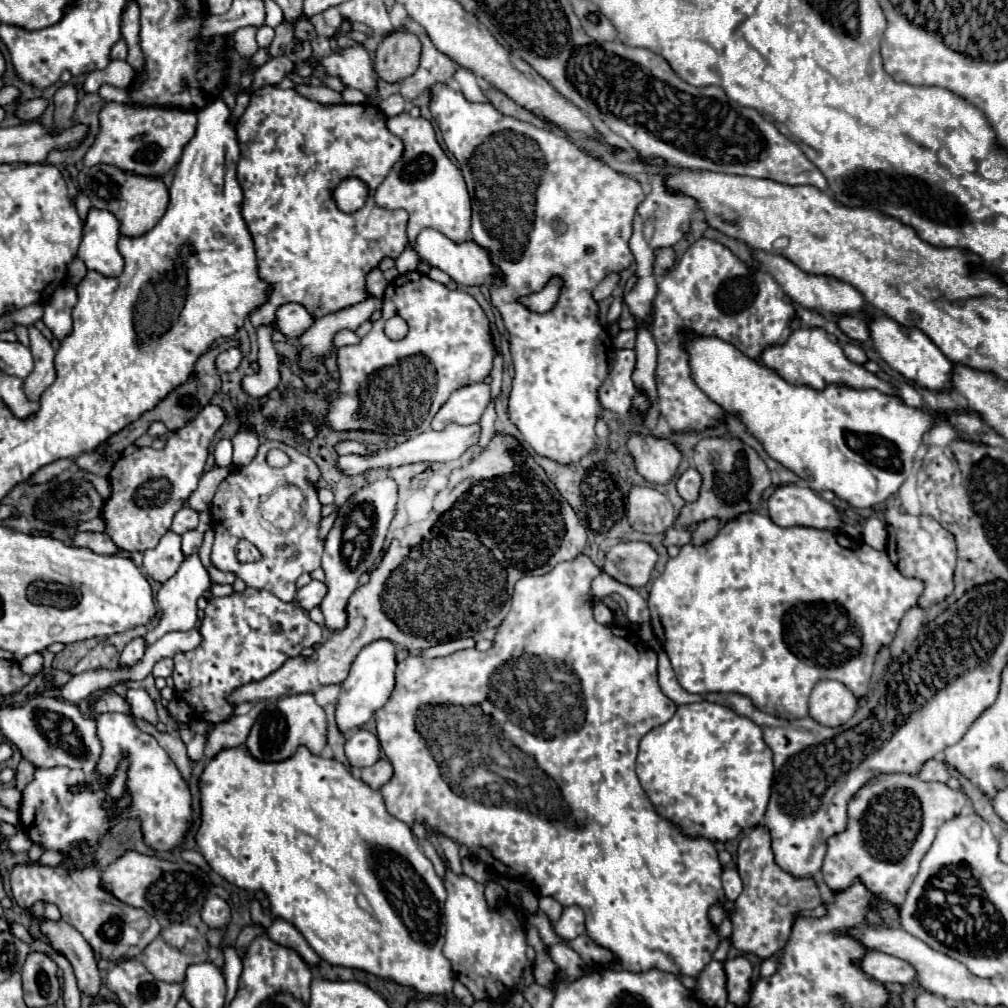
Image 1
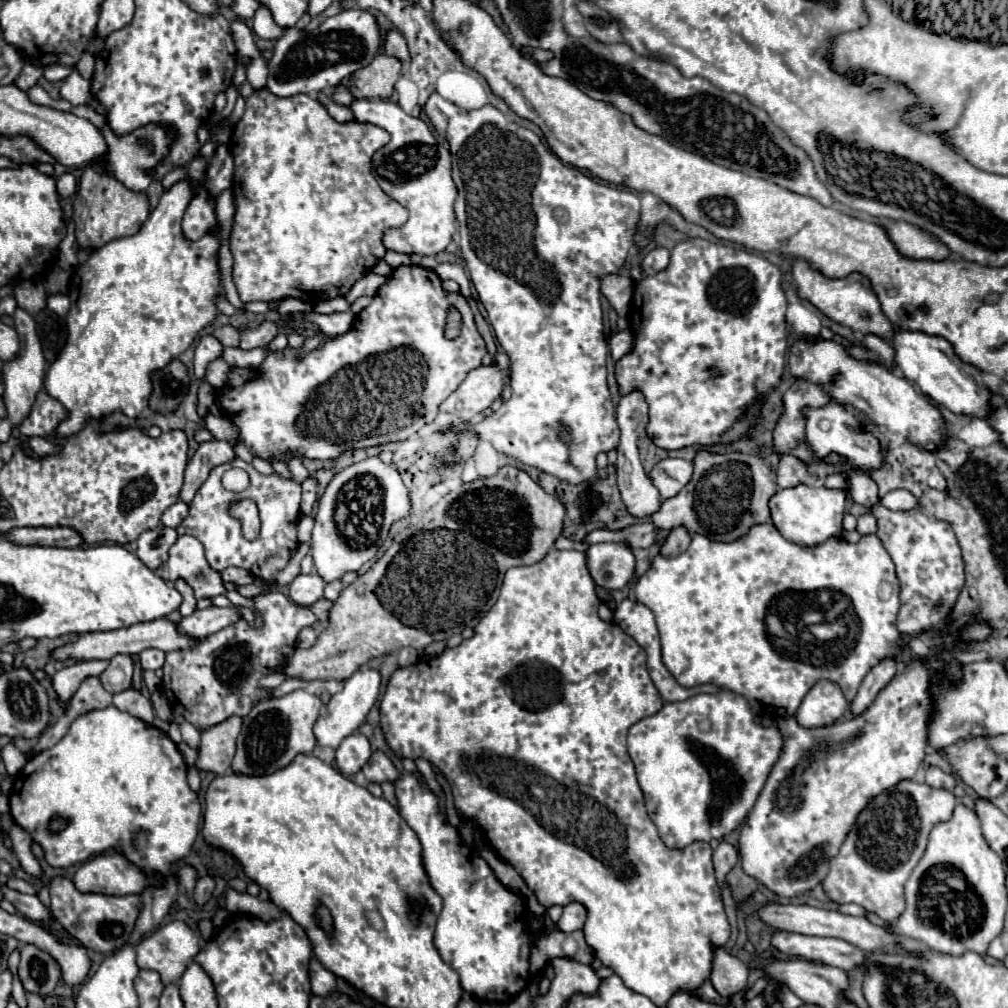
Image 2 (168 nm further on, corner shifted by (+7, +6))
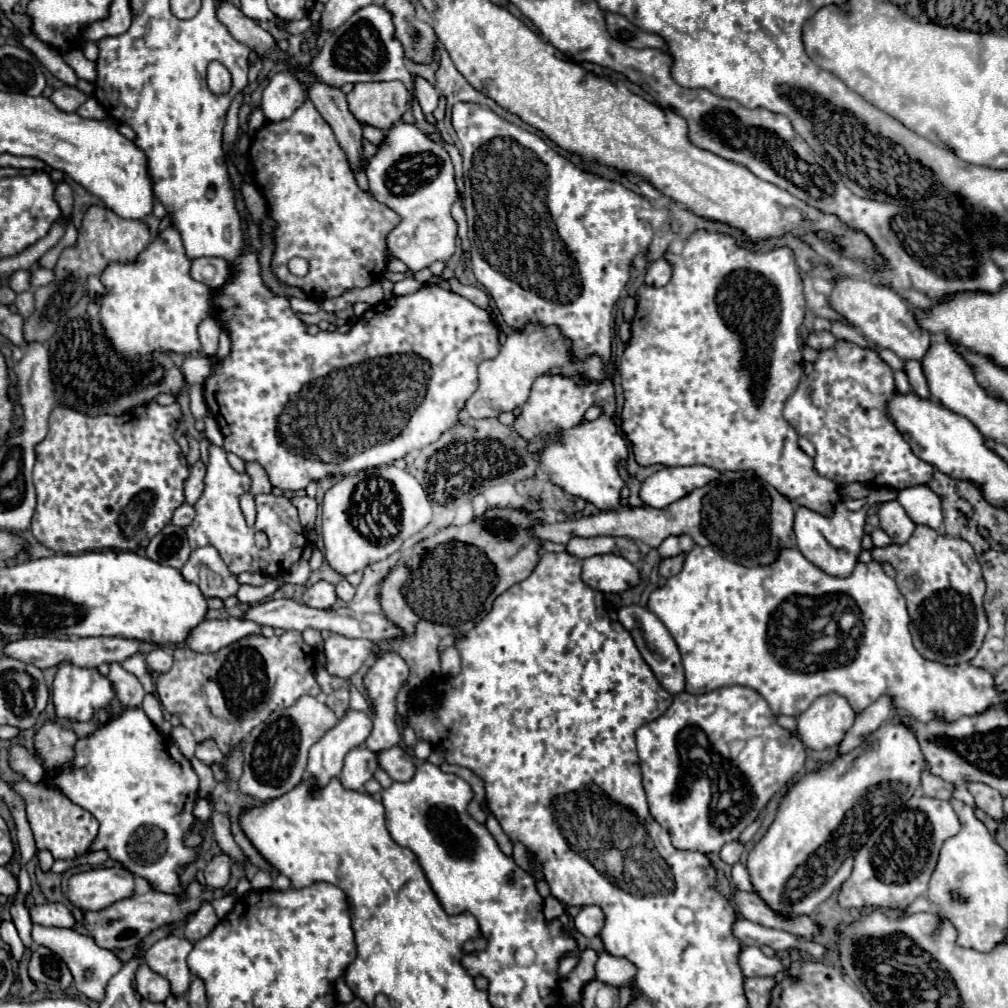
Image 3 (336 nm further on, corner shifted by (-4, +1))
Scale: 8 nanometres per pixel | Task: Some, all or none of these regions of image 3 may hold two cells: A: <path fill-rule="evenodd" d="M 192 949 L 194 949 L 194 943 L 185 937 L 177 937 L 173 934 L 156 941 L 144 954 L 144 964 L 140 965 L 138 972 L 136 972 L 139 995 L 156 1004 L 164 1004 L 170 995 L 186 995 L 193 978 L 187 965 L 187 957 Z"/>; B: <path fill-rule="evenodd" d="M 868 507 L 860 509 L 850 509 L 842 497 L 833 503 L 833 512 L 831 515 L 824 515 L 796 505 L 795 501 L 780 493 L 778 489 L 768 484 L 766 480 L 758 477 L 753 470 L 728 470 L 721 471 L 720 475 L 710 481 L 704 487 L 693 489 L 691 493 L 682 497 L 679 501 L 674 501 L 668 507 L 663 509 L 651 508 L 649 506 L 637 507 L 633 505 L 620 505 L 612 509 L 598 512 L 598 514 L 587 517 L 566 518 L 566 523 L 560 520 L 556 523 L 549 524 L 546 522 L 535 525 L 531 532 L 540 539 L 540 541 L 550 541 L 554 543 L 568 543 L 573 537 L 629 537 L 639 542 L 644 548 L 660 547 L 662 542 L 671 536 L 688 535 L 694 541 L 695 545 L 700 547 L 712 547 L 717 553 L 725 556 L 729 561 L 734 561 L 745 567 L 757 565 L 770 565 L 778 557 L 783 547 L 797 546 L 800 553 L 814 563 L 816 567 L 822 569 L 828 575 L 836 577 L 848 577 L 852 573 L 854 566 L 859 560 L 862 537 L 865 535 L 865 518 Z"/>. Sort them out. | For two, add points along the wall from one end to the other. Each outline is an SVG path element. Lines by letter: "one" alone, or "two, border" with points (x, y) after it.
A: two, border (144, 963), (169, 983), (171, 994)
B: two, border (796, 505), (792, 524), (792, 537), (795, 545)

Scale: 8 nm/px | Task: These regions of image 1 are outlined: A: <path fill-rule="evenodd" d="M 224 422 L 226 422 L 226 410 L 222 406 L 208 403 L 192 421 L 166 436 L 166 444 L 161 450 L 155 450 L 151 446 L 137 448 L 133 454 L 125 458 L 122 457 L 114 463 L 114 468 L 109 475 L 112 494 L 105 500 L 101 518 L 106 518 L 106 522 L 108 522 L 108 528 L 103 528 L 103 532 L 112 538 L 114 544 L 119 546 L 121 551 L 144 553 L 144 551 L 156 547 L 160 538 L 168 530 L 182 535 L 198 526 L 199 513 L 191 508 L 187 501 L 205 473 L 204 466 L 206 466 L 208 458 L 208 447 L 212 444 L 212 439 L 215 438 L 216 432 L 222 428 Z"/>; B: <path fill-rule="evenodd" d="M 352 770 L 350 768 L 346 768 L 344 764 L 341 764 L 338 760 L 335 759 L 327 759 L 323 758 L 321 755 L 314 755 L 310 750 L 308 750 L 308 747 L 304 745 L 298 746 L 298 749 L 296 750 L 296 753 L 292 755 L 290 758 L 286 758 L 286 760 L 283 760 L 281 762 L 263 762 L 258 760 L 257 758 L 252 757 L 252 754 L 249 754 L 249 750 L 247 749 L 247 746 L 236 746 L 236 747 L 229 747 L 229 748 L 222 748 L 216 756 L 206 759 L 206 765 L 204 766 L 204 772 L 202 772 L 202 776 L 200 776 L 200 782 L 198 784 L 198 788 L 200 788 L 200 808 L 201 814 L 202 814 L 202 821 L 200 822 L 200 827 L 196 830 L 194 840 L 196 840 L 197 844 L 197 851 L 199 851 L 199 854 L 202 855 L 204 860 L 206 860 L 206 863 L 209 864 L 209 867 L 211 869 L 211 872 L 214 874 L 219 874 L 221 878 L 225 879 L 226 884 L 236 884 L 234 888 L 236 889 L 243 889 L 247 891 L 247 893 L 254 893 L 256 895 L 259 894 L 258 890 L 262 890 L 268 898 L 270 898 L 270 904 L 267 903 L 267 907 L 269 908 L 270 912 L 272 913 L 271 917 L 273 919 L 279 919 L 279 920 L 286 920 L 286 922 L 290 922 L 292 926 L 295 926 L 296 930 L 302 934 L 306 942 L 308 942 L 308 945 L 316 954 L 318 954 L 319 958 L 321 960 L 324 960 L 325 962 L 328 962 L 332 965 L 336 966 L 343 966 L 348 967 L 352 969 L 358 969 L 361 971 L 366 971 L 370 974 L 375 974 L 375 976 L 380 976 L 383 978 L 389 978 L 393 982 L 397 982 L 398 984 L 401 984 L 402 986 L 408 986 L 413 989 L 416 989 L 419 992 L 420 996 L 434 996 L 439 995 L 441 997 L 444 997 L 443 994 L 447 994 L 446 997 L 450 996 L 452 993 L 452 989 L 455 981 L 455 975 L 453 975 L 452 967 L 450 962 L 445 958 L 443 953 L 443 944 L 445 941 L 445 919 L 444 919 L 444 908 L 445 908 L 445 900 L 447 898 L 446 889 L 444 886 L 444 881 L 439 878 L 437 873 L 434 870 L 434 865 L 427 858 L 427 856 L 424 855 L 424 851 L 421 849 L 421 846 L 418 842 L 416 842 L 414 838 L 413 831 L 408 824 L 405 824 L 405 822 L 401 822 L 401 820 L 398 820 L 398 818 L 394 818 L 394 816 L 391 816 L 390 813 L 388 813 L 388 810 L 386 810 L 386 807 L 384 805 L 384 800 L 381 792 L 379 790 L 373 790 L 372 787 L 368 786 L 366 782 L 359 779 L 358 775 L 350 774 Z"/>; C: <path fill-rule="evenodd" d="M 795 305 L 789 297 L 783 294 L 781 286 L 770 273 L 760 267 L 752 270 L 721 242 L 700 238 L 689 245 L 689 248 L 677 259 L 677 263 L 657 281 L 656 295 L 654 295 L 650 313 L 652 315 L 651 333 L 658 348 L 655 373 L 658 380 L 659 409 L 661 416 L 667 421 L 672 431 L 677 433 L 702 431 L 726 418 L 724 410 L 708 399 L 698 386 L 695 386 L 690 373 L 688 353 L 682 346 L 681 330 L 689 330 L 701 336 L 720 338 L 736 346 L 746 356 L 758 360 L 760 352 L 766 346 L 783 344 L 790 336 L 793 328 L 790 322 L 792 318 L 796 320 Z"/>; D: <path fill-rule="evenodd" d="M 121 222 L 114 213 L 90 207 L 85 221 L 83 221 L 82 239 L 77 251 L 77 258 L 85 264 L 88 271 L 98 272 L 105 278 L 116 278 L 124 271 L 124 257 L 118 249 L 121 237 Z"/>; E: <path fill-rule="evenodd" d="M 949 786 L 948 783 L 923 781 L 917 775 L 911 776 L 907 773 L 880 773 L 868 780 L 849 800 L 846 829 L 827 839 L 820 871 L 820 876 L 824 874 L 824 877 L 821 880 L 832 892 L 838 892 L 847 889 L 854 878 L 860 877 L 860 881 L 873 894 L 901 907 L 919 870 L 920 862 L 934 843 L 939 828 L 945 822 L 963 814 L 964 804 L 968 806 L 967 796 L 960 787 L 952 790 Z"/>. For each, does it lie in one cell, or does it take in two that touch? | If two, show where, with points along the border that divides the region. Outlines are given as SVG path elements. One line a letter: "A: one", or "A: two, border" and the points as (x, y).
A: two, border (186, 503), (173, 516), (170, 529)
B: one
C: one
D: one
E: one

